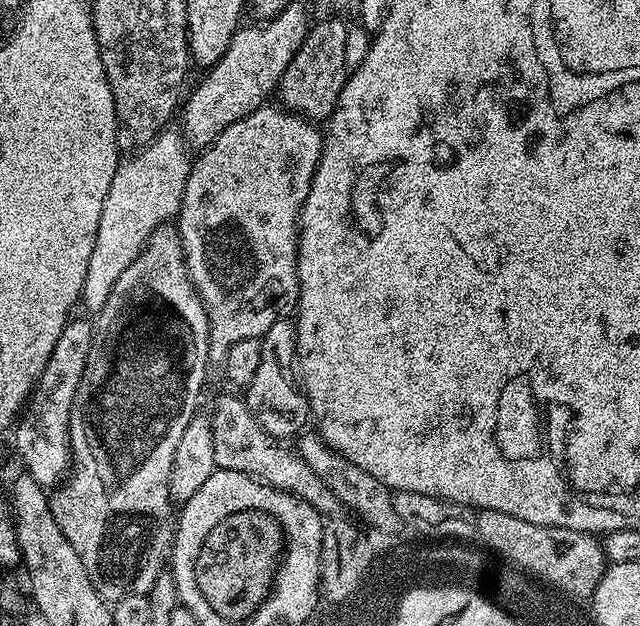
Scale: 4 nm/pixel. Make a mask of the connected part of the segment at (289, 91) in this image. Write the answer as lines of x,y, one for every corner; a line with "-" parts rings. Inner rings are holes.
344,18
321,19
312,24
308,33
305,35
303,45
293,55
293,60
287,65
287,69
277,85
276,94
281,95
280,106
294,112
300,113
310,121
325,121
332,115
337,107
337,98
343,89
347,78
347,66
345,62
349,59
349,31
345,28

